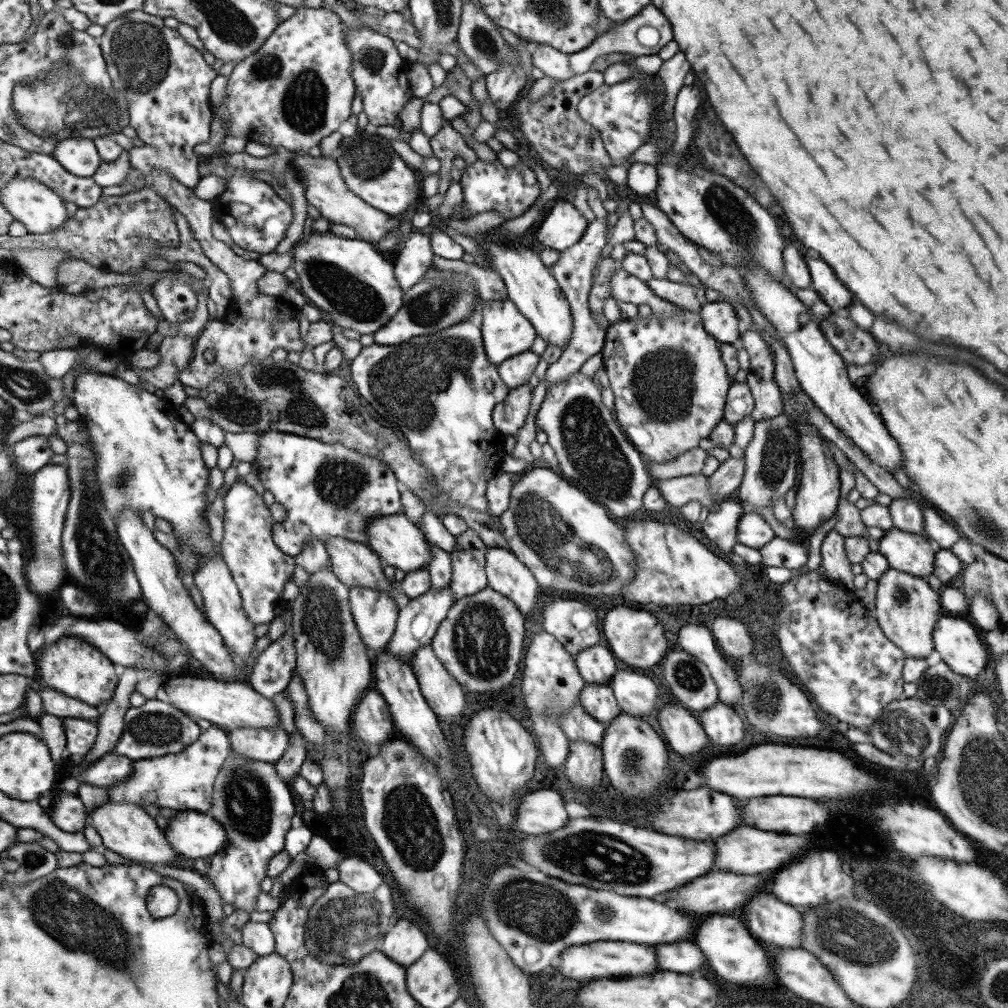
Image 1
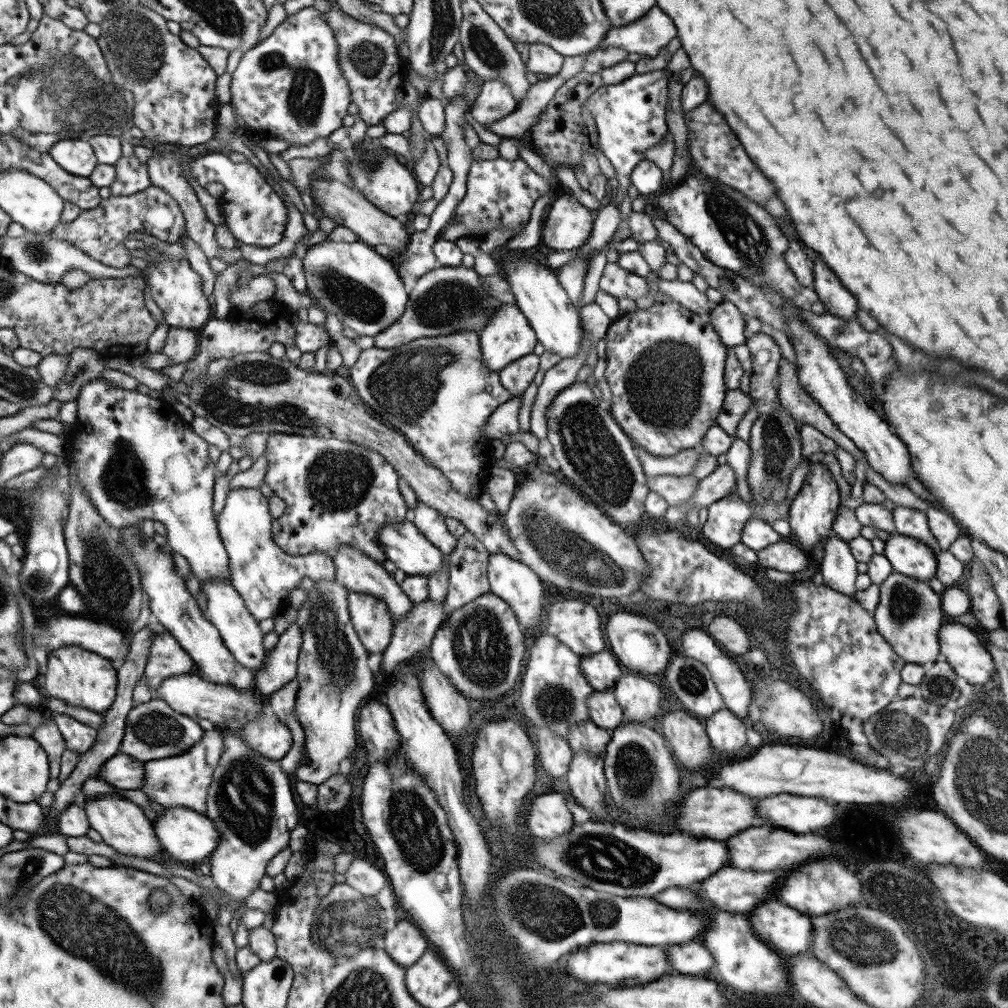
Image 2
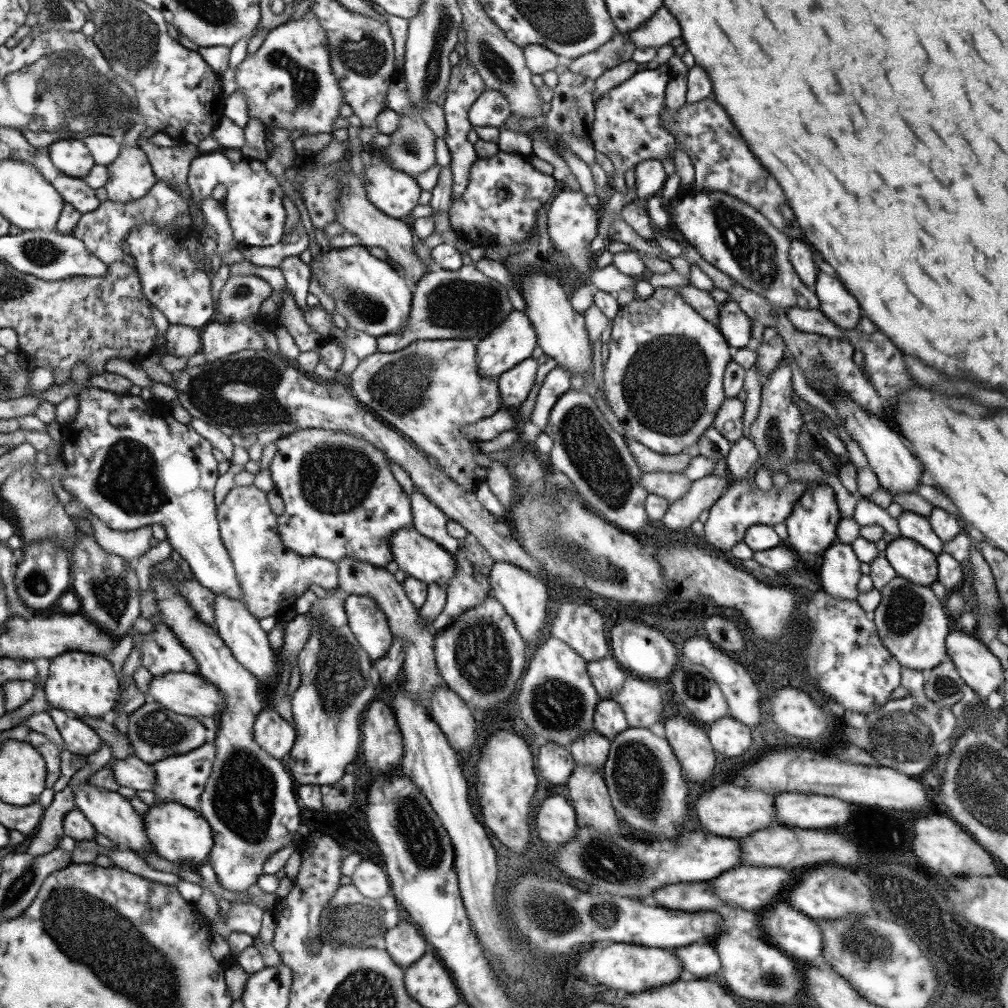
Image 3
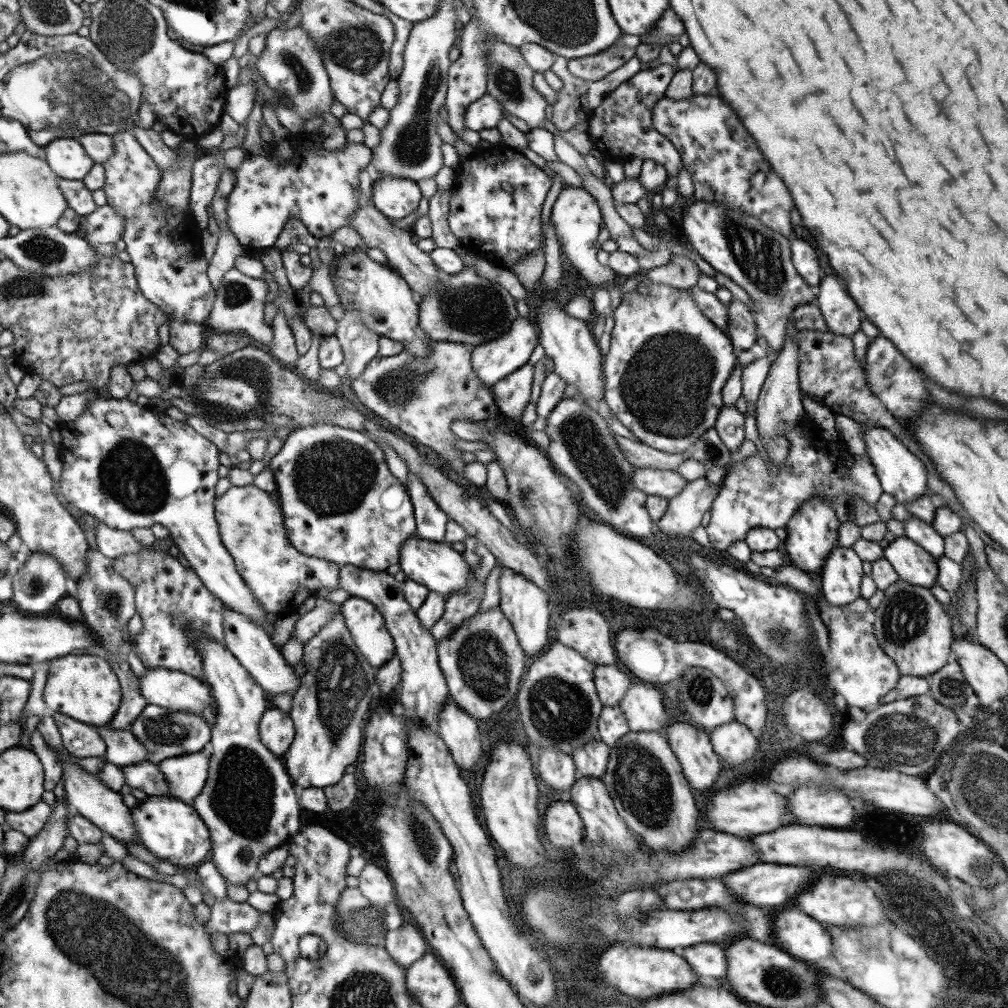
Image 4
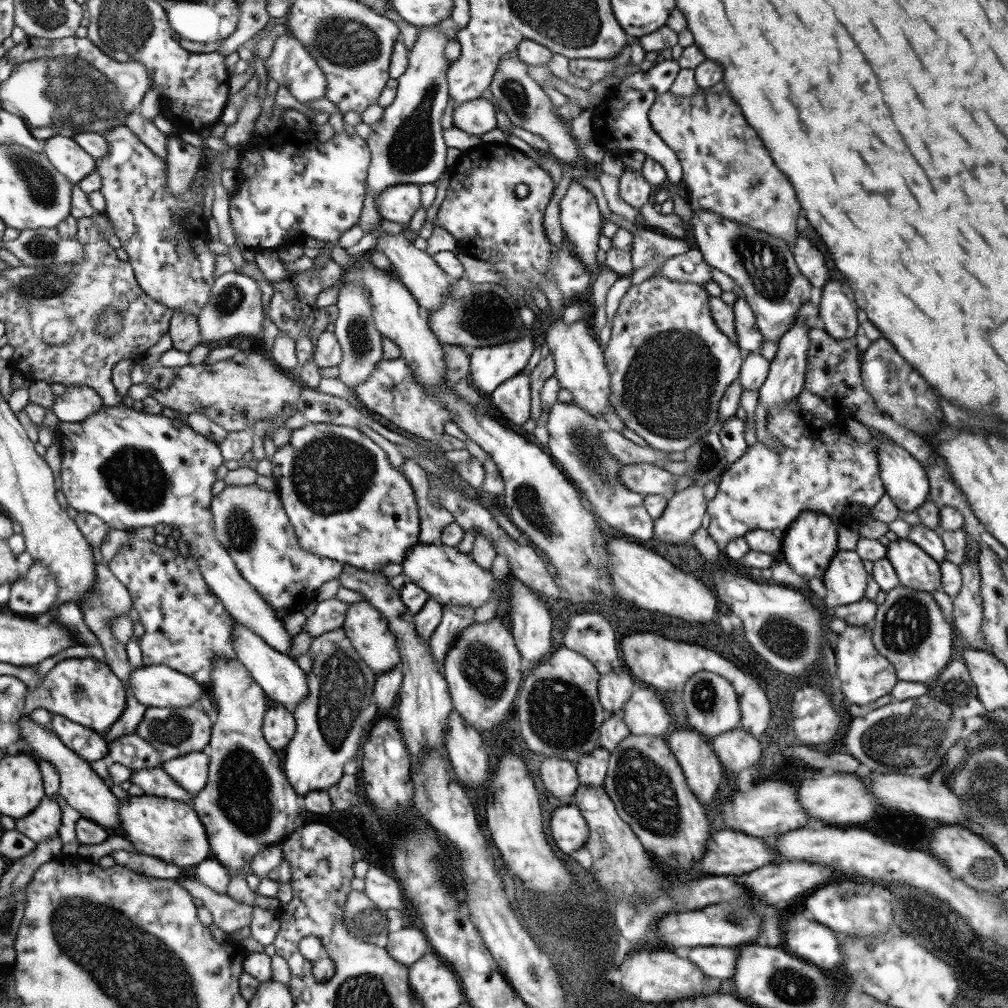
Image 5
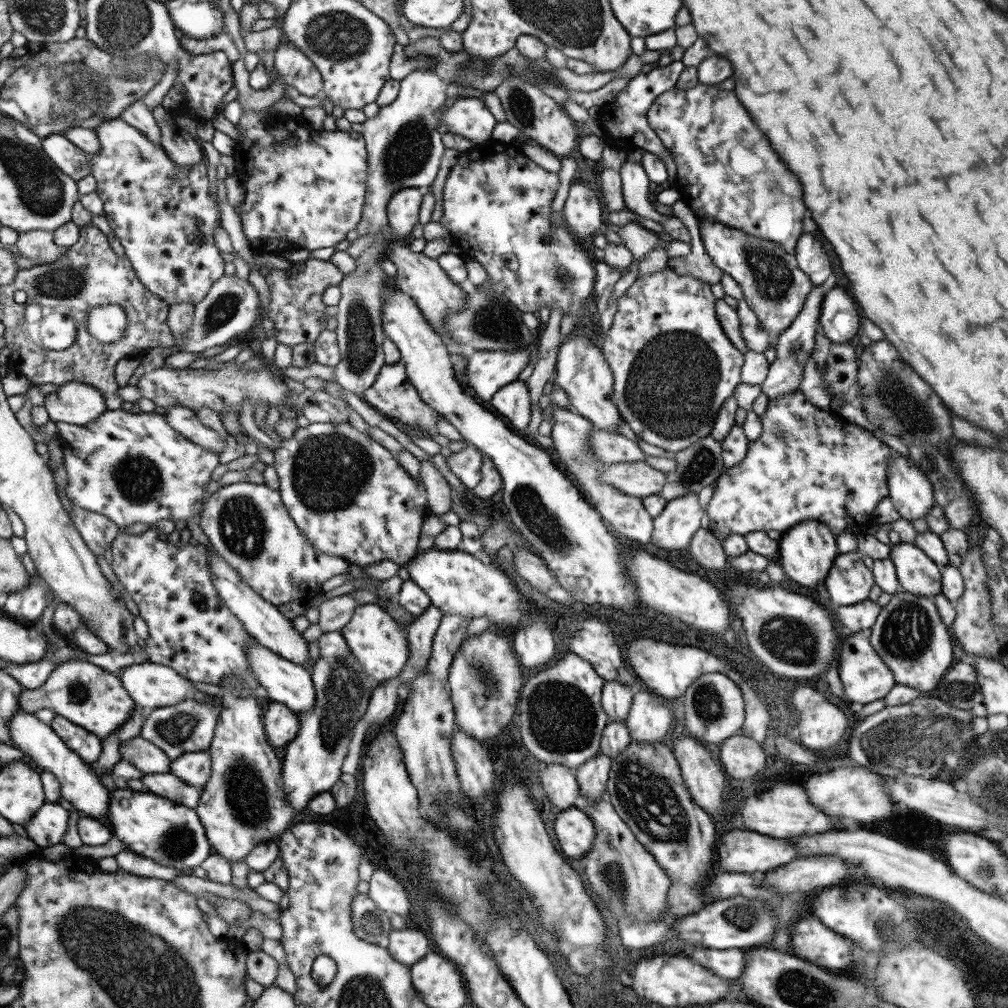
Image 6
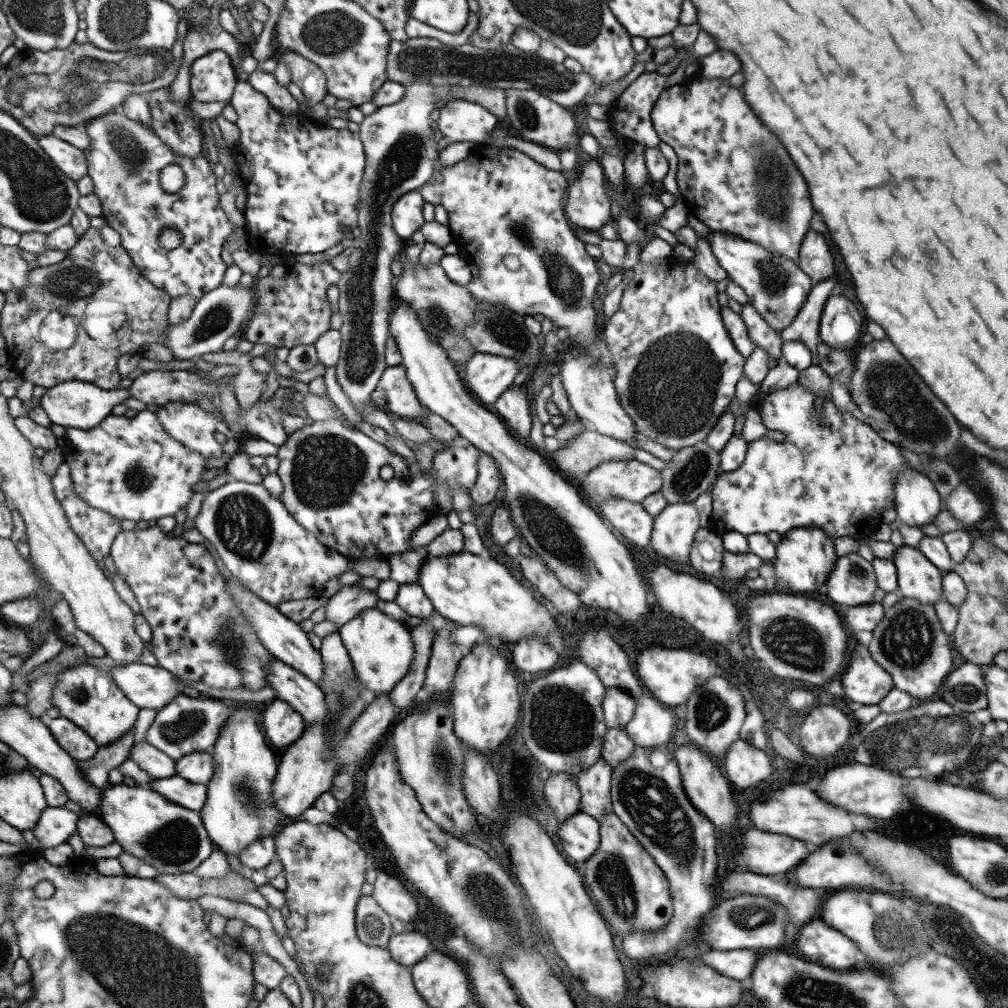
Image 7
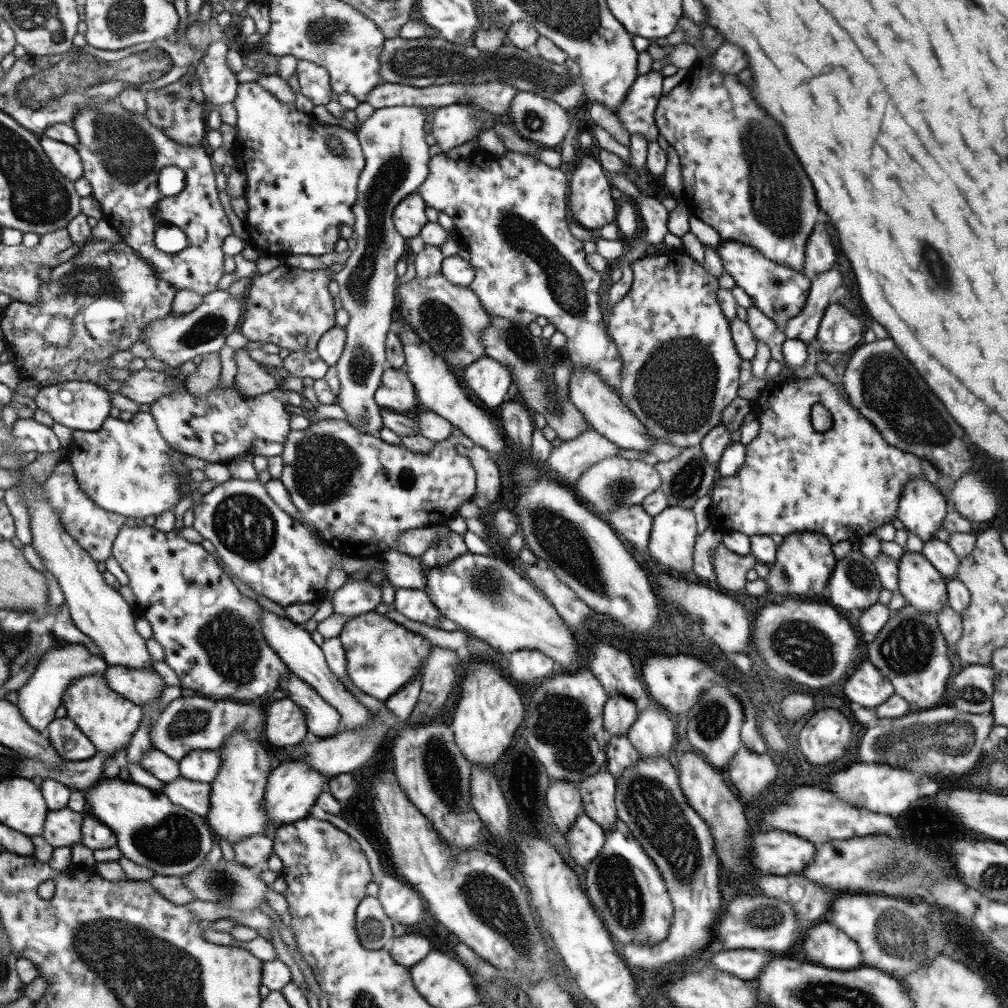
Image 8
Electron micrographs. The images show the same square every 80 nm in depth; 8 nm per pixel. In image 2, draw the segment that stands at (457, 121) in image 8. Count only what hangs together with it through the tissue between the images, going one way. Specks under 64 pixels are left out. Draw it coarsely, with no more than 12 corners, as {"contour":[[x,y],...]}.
{"contour":[[501,79],[484,81],[470,107],[481,125],[517,107]]}

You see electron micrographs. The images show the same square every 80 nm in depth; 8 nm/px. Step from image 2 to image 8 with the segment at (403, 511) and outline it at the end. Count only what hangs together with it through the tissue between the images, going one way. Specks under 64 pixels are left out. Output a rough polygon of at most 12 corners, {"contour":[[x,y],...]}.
{"contour":[[319,419],[278,479],[349,558],[457,518],[475,494],[454,428],[425,454]]}

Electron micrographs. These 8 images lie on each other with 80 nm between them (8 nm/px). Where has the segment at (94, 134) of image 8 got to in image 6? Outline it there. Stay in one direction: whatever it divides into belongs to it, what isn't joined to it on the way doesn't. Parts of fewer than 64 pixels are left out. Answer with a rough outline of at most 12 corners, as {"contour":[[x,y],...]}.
{"contour":[[121,118],[93,130],[103,216],[139,283],[201,302],[224,275],[207,160]]}

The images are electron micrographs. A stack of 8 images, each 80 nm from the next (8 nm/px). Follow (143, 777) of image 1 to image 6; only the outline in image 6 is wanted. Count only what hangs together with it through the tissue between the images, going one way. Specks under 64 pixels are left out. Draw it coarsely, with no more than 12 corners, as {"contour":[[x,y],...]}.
{"contour":[[187,752],[169,764],[169,773],[201,789],[210,757]]}

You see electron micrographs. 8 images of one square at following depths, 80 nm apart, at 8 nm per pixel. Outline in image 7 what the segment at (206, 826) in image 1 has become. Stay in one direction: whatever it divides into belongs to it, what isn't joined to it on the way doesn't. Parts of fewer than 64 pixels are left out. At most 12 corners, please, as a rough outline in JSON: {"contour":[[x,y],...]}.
{"contour":[[147,786],[102,787],[96,815],[160,874],[213,850],[198,812]]}

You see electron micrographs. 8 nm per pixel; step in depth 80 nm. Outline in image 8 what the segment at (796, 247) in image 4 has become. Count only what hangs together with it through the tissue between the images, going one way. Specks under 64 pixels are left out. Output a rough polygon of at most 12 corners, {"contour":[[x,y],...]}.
{"contour":[[815,224],[805,244],[803,275],[810,282],[831,269],[835,248],[825,230]]}

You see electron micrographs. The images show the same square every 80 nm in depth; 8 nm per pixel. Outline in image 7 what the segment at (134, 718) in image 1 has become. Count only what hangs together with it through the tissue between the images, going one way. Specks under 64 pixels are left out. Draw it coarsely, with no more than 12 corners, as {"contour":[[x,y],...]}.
{"contour":[[181,694],[155,714],[145,742],[174,762],[211,751],[235,708]]}

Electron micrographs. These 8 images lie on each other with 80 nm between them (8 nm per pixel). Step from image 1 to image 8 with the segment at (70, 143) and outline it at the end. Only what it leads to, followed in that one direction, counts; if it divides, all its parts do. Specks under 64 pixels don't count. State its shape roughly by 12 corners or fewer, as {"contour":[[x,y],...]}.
{"contour":[[45,136],[39,144],[54,169],[73,183],[82,177],[72,146]]}

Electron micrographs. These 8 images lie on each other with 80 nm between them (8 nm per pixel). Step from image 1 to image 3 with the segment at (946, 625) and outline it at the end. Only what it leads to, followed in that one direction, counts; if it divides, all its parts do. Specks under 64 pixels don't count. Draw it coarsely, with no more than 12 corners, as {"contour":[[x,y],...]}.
{"contour":[[958,628],[944,645],[963,683],[979,700],[1001,690],[1000,662]]}

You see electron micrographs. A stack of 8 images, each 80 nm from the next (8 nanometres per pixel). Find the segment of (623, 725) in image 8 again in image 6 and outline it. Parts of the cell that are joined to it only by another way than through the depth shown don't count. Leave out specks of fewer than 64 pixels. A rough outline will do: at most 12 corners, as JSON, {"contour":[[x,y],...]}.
{"contour":[[604,681],[600,706],[607,724],[625,722],[634,690]]}

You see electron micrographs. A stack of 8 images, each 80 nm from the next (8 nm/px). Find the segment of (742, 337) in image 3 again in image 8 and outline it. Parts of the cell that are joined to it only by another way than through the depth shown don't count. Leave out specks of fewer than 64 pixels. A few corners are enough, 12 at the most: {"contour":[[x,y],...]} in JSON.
{"contour":[[753,305],[746,323],[755,341],[767,345],[770,359],[783,365],[787,338],[779,325]]}

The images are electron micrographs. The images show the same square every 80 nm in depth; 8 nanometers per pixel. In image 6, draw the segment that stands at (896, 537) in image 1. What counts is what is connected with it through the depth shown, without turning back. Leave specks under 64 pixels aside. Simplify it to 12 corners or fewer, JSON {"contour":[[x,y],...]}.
{"contour":[[914,544],[888,559],[903,591],[940,593],[940,567]]}

